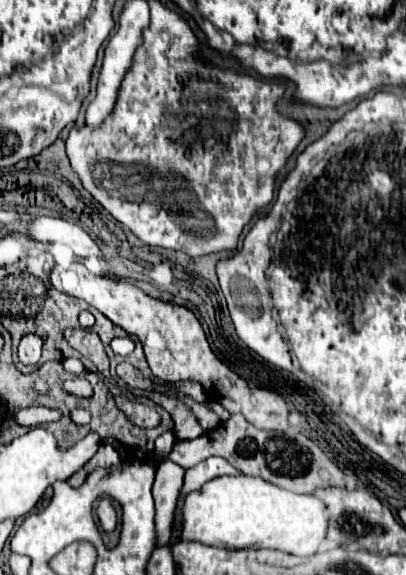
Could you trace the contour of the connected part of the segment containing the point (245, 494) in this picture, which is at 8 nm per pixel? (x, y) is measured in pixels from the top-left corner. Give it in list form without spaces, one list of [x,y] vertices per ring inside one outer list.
[[[221,476],[185,496],[181,540],[219,548],[275,548],[311,556],[327,536],[327,512],[321,500],[295,494],[255,476]]]

